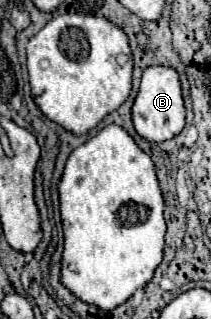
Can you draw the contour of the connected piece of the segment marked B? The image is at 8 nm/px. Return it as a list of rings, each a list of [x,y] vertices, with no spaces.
[[[153,65],[143,71],[141,87],[133,103],[133,125],[135,131],[147,141],[167,141],[173,139],[185,127],[185,105],[179,73],[167,65]]]

